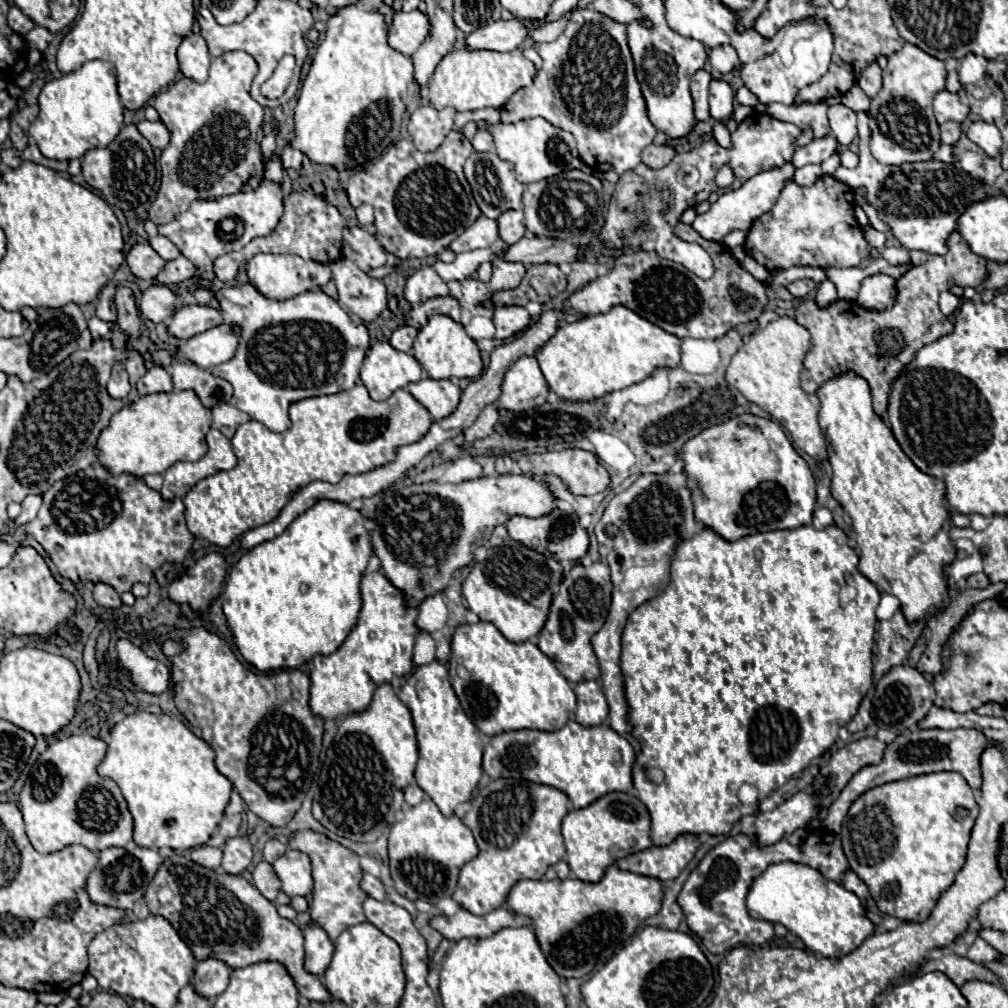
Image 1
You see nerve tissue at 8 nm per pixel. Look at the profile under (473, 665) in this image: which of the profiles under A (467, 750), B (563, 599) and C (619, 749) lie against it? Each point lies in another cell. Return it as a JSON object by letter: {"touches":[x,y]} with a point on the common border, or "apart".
{"A":{"touches":[461,705]},"B":{"touches":[553,663]},"C":{"touches":[532,729]}}

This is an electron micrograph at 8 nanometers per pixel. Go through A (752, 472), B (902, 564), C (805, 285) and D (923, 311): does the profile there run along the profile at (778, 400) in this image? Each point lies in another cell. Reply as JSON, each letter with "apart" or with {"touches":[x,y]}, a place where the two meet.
{"A":{"touches":[782,429]},"B":{"touches":[819,408]},"C":"apart","D":{"touches":[804,354]}}

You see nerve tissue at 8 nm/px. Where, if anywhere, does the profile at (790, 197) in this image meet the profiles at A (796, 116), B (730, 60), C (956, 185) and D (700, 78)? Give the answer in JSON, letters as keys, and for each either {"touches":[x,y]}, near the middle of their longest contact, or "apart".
{"A":"apart","B":"apart","C":{"touches":[843,182]},"D":"apart"}

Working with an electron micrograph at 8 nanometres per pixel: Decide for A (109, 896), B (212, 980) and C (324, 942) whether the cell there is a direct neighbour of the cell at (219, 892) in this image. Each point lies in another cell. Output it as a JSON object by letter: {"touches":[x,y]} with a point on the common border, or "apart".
{"A":{"touches":[152,878]},"B":{"touches":[217,958]},"C":{"touches":[304,955]}}

